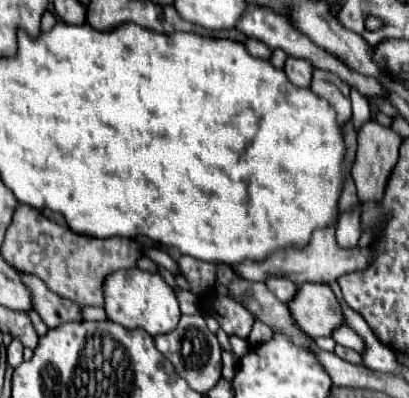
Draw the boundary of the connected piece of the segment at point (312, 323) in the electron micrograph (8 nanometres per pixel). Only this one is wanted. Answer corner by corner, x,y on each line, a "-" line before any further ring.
304,283
296,301
288,303
294,319
308,337
332,337
332,333
346,323
342,307
324,283

